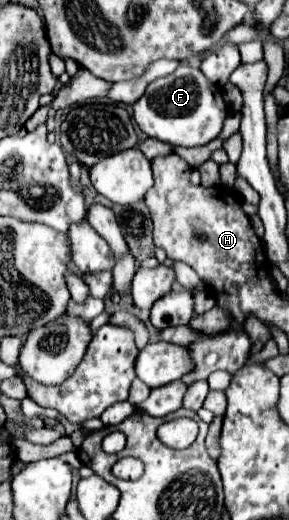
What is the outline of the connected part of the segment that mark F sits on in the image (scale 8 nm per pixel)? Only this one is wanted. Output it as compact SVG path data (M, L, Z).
M181 64L173 74L157 78L145 88L145 94L133 104L133 118L147 136L173 146L191 148L203 146L221 134L227 118L227 104L221 88L207 80L197 66Z

